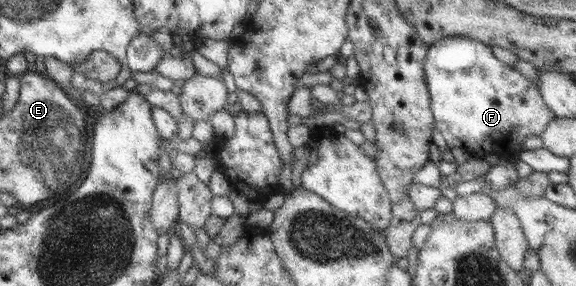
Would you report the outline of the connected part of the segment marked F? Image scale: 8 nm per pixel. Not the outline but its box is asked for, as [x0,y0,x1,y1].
[424,36,556,160]

